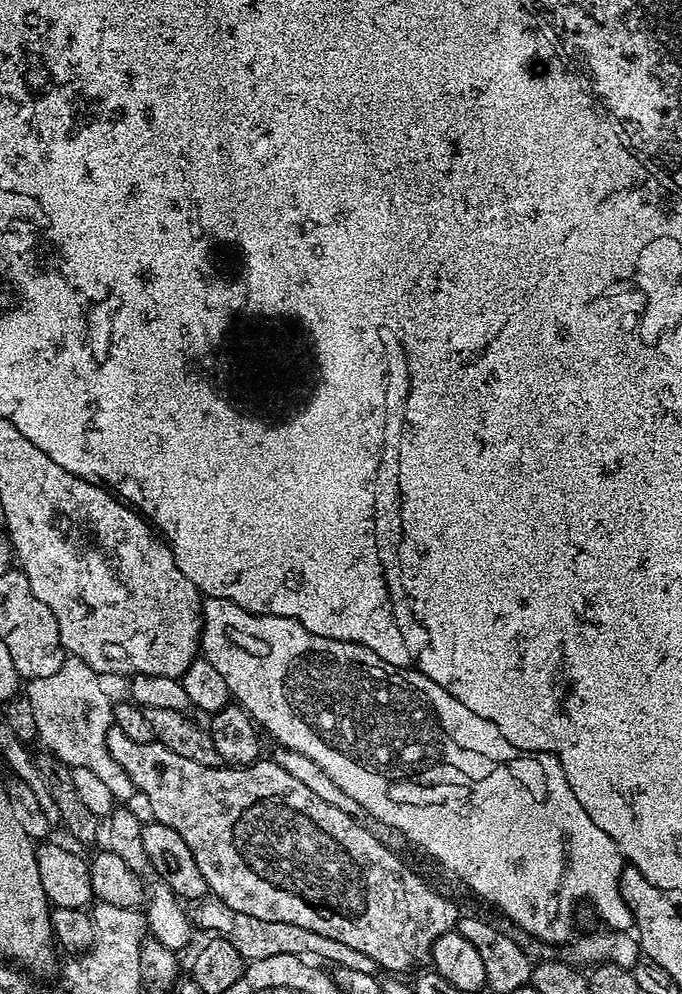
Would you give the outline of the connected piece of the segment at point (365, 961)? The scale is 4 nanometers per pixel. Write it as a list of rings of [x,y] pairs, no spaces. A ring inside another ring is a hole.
[[[211,894],[199,901],[195,908],[195,923],[200,923],[213,937],[230,942],[230,946],[234,946],[234,950],[238,950],[238,954],[242,954],[245,961],[274,958],[274,954],[290,954],[301,958],[321,956],[322,959],[329,960],[329,965],[359,970],[361,974],[377,975],[378,969],[370,954],[362,954],[362,950],[353,950],[351,946],[346,946],[346,942],[326,938],[326,934],[314,934],[314,930],[305,930],[291,922],[266,922],[262,918],[250,918],[250,914],[238,914],[238,910],[230,910],[226,902]]]

